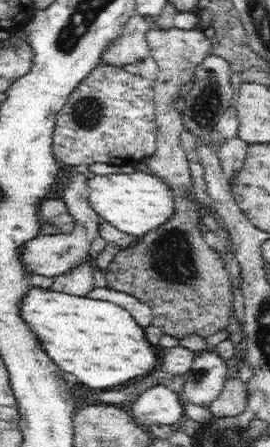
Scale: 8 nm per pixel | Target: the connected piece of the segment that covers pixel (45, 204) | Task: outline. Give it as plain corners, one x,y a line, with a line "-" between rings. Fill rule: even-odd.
45,199
39,206
41,234
56,235
68,233
74,228
73,215
63,199

